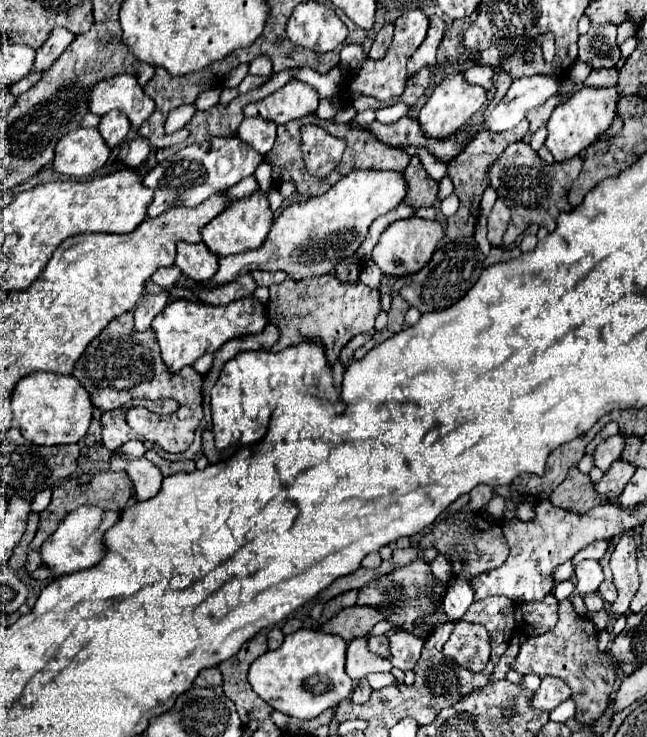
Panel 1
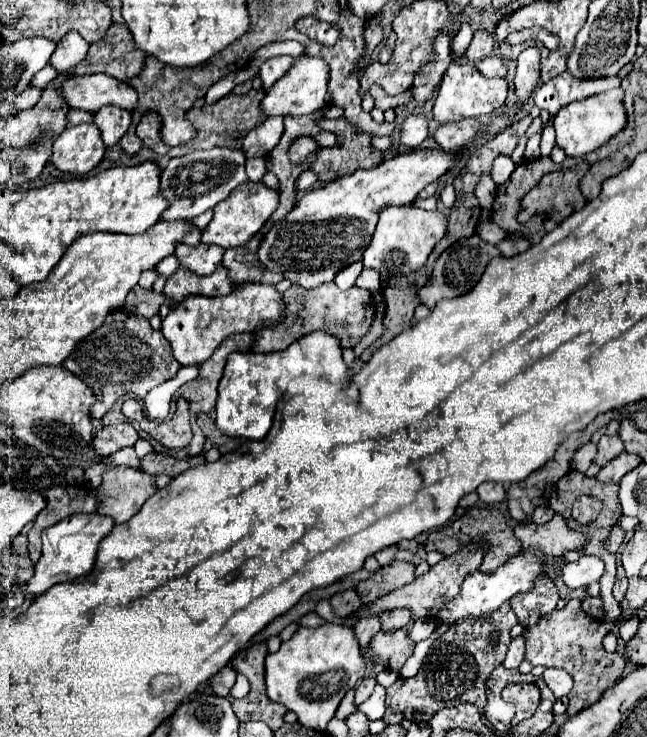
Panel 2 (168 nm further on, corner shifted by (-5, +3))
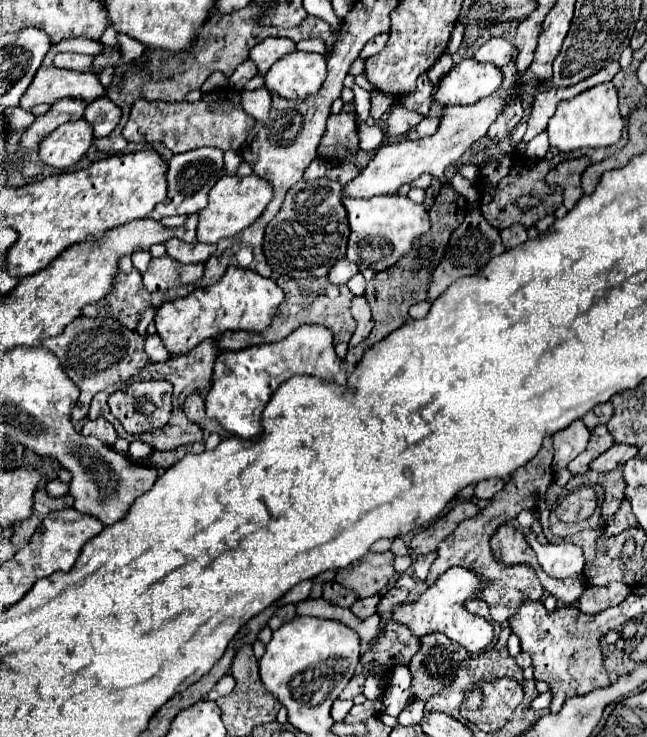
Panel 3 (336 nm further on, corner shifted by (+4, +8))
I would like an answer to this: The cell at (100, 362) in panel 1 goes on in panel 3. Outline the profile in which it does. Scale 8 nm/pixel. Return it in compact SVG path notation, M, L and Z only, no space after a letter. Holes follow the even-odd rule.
M77 317L75 321L71 321L65 327L65 331L61 335L49 337L41 343L45 349L49 349L51 353L57 355L63 371L69 375L69 379L81 391L81 395L73 407L73 413L71 413L73 421L87 417L89 403L99 391L107 389L109 385L129 381L141 367L151 363L147 353L143 351L145 339L147 337L139 337L137 331L129 331L127 327L117 323L115 319Z

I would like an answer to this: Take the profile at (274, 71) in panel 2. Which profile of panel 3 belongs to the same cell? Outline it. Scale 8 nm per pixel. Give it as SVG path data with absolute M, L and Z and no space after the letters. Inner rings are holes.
M269 37L263 43L259 43L257 47L253 47L251 61L259 67L259 75L265 75L275 61L279 61L283 55L293 53L293 51L295 51L295 41Z

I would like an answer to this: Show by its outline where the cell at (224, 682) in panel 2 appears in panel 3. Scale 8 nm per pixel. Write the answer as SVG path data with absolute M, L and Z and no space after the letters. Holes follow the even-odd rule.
M225 675L225 677L219 679L219 683L209 691L207 699L209 699L209 701L215 701L215 699L219 699L219 697L223 697L223 695L229 695L229 693L233 691L233 687L235 687L235 679L233 679L231 675Z

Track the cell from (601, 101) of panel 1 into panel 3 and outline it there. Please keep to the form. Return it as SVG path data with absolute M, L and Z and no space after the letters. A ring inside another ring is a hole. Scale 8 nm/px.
M613 83L595 85L583 91L581 95L573 97L571 101L561 101L547 125L551 147L557 147L563 153L585 149L585 147L615 145L621 139L621 131L623 131L623 119L619 115L617 89L613 87Z

